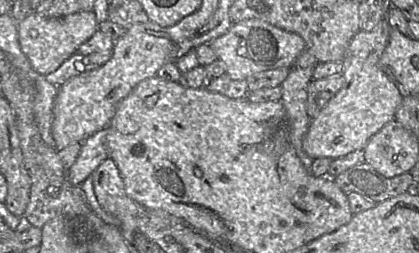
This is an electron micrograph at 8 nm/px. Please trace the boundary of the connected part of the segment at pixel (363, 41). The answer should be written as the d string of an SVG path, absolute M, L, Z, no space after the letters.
M383 20L372 31L359 31L342 59L345 83L333 98L311 119L304 138L304 151L311 159L342 158L364 150L369 140L394 120L403 96L397 86L379 68L379 60L389 41L391 27Z

